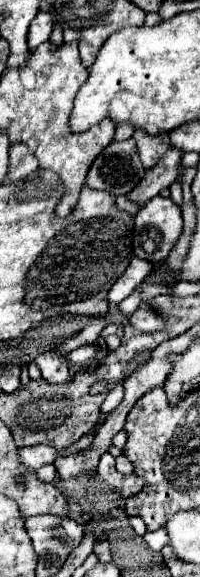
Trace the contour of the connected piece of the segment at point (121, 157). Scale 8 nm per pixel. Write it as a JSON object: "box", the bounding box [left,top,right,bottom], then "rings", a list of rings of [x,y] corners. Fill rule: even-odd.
{"box":[85,139,145,195],"rings":[[[131,139],[111,141],[93,161],[85,185],[107,191],[109,195],[127,195],[145,175],[145,167]]]}

